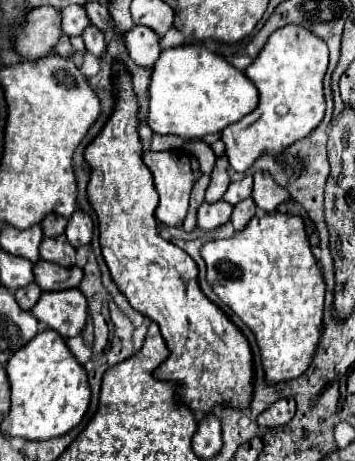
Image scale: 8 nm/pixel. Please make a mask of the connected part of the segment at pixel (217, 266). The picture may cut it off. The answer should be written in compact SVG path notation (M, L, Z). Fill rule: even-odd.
M283 213L253 217L245 229L201 247L215 295L253 331L269 385L299 377L311 363L323 323L325 281L311 255L303 219Z

